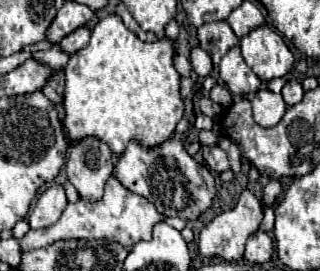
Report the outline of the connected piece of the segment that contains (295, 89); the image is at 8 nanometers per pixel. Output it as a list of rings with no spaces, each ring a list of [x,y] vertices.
[[[292,79],[292,81],[288,81],[286,85],[284,85],[284,89],[282,89],[282,97],[284,97],[284,101],[286,101],[286,105],[296,105],[296,103],[300,103],[302,101],[302,97],[304,97],[304,89],[302,89],[302,85],[296,81],[296,79]]]

